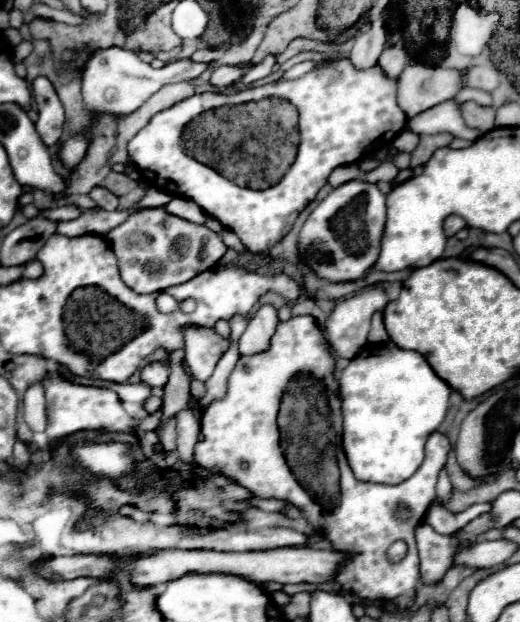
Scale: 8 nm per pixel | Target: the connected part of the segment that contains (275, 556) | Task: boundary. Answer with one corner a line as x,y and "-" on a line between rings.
276,548
264,552
214,552
214,550
164,550
146,558
128,558
124,566
132,572
132,582
140,586
154,586
160,582
172,582
186,574
232,574
244,580
262,582
328,582
336,576
338,562
346,556
334,550
314,548

